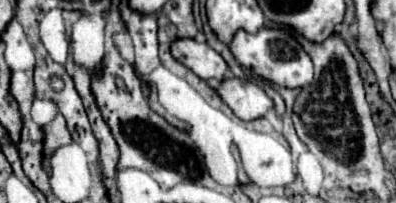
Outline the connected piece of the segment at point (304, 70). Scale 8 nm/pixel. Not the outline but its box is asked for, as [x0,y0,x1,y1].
[229,28,313,88]

